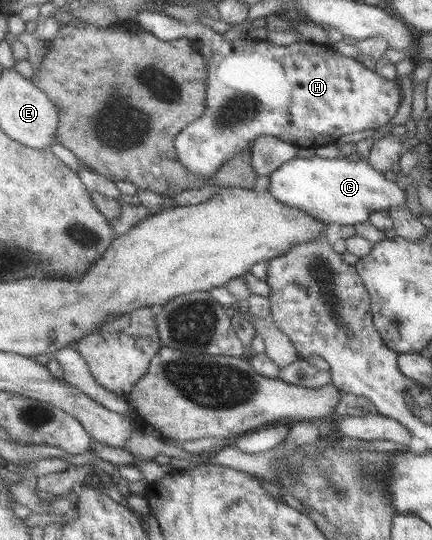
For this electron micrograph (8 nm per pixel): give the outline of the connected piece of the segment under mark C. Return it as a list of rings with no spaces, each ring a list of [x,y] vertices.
[[[297,157],[289,161],[282,169],[271,176],[270,193],[281,202],[293,208],[299,208],[309,215],[325,221],[326,223],[339,223],[343,225],[356,226],[358,223],[370,221],[371,214],[375,211],[389,212],[395,207],[407,207],[407,198],[403,186],[387,180],[383,172],[371,166],[371,162],[361,159],[358,162],[349,159],[336,158],[326,159],[323,157]]]

